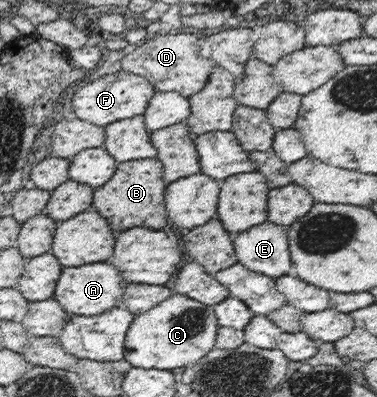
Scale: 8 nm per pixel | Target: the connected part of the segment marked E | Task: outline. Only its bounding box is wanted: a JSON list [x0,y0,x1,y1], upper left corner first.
[234,222,291,279]

